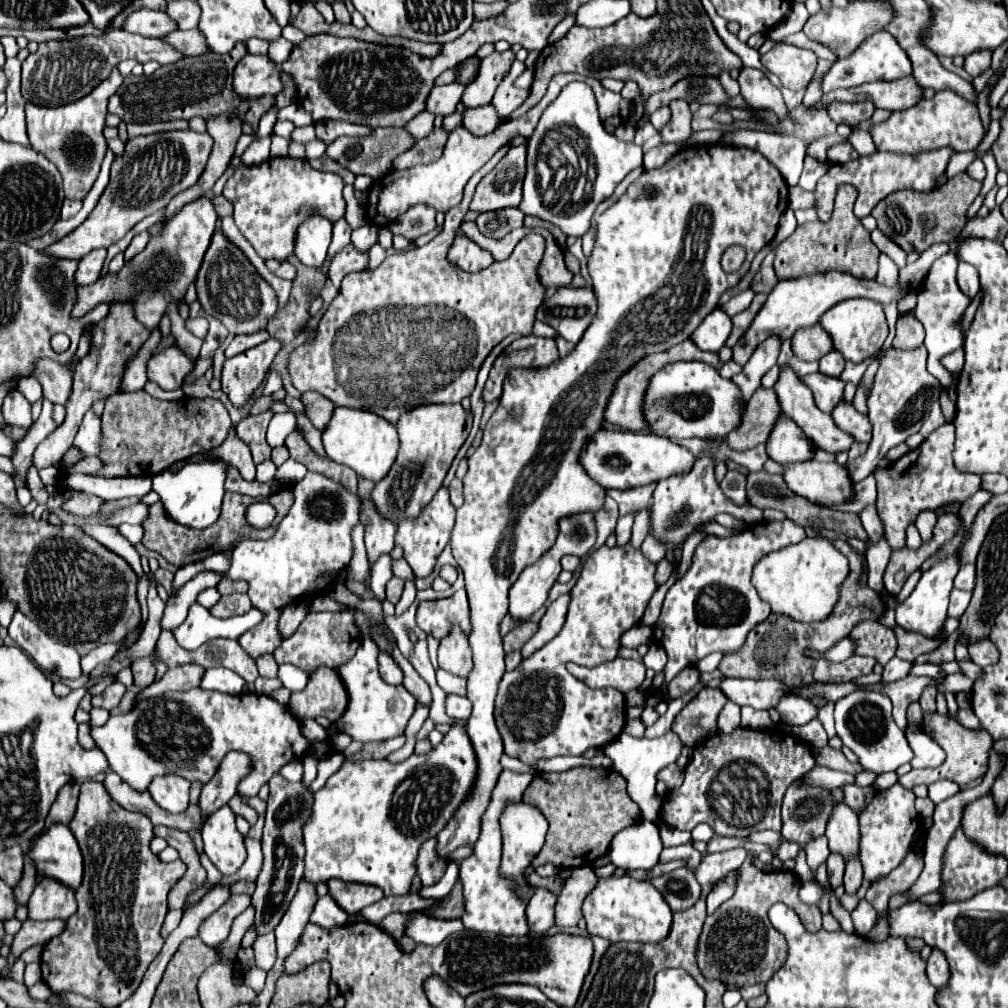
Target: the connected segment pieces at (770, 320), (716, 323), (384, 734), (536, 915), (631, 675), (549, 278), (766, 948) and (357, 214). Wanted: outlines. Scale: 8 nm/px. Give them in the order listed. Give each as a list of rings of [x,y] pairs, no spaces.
[[[816,273],[816,275],[804,275],[804,277],[796,277],[796,279],[778,281],[774,285],[774,289],[768,293],[766,303],[758,311],[758,317],[754,317],[750,329],[732,347],[732,351],[734,351],[732,359],[738,365],[746,365],[762,341],[766,341],[772,335],[776,335],[780,341],[790,339],[796,329],[816,325],[820,321],[820,317],[840,301],[854,299],[854,297],[866,297],[866,299],[886,305],[892,299],[900,299],[910,291],[912,291],[912,287],[906,287],[904,291],[900,291],[900,285],[896,285],[896,289],[890,289],[890,287],[878,285],[876,281],[858,281],[856,277],[850,277],[848,273]]]
[[[714,309],[704,317],[704,321],[696,327],[696,331],[690,335],[694,345],[702,351],[720,351],[720,347],[726,343],[732,329],[732,321],[726,313],[720,309]]]
[[[364,639],[356,651],[356,655],[336,667],[338,677],[342,679],[346,693],[348,693],[348,707],[346,713],[336,721],[338,731],[350,735],[354,741],[372,743],[372,741],[386,741],[392,737],[404,735],[406,723],[414,713],[416,699],[400,685],[388,685],[378,675],[378,645],[372,639]]]
[[[536,889],[526,907],[526,919],[532,935],[544,935],[554,927],[556,895],[548,889]]]
[[[616,657],[612,661],[606,661],[602,665],[590,667],[590,669],[570,663],[568,671],[592,689],[614,687],[614,689],[620,689],[622,693],[626,693],[626,691],[638,689],[642,685],[646,667],[640,661]]]
[[[542,229],[542,237],[546,239],[546,253],[538,265],[538,279],[546,289],[558,287],[558,285],[570,285],[572,283],[572,273],[564,265],[564,253],[554,241],[554,237]]]
[[[748,853],[748,859],[738,871],[740,881],[736,893],[712,915],[708,915],[702,925],[696,947],[696,963],[706,979],[716,979],[724,985],[734,983],[736,987],[748,987],[770,981],[770,977],[782,967],[788,955],[784,935],[778,933],[768,919],[768,909],[774,903],[784,903],[794,909],[806,925],[808,933],[822,929],[822,915],[816,905],[804,905],[800,901],[800,881],[796,881],[796,875],[790,871],[758,871],[752,867],[752,853]]]
[[[346,185],[344,187],[344,201],[346,201],[346,213],[344,219],[352,229],[356,229],[357,224],[365,224],[366,209],[363,208],[356,197],[354,197],[354,187]]]

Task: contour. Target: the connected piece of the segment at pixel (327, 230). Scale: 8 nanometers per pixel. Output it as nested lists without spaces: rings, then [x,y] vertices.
[[[310,213],[296,229],[296,241],[294,241],[296,257],[304,265],[320,267],[326,261],[330,237],[332,237],[332,223],[318,213]]]

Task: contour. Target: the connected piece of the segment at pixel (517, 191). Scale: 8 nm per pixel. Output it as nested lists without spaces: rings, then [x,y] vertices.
[[[526,145],[512,147],[508,155],[478,183],[470,211],[484,213],[518,207],[526,173]]]

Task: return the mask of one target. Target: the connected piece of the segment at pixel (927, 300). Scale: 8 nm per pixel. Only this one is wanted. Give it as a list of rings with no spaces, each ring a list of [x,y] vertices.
[[[948,251],[946,255],[942,255],[940,259],[934,261],[928,277],[924,279],[924,283],[920,285],[920,293],[918,293],[918,307],[914,311],[916,319],[924,325],[925,339],[924,345],[928,349],[928,371],[946,387],[950,387],[950,397],[954,395],[954,383],[952,383],[952,375],[940,365],[940,357],[952,353],[963,346],[963,339],[958,327],[958,321],[962,317],[962,313],[966,311],[966,307],[970,305],[970,297],[966,297],[958,283],[956,283],[956,253]]]

